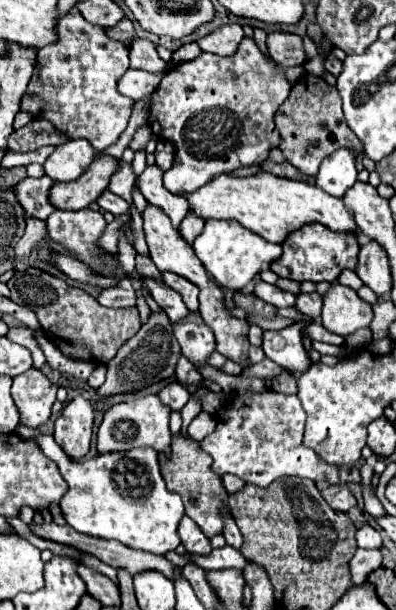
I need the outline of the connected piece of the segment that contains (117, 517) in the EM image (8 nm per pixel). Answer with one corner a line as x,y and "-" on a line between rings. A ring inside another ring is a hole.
17,426
17,434
23,438
35,438
37,444
41,444
45,456
57,462
61,476
69,486
65,498
61,498
61,510
67,524
77,532
95,538
119,540
129,548
145,550
151,554
165,554
177,548
177,524
183,518
185,508
181,496
177,492
171,492
161,478
157,452
153,452
153,448
107,452
97,454
89,460
73,462
57,446
53,436
41,434
39,430
21,432
21,426

